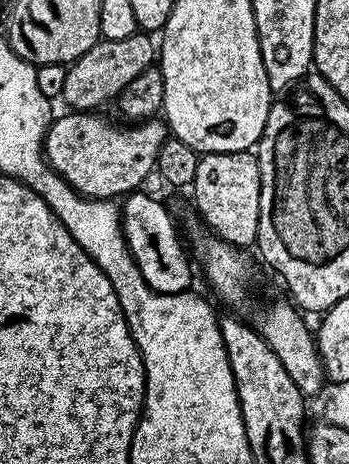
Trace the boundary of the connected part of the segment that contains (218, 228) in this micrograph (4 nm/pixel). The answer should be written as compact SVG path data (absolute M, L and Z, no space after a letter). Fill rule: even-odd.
M252 152L200 154L191 192L202 219L213 228L210 230L216 236L238 247L254 244L255 222L259 215L261 176L259 163Z

